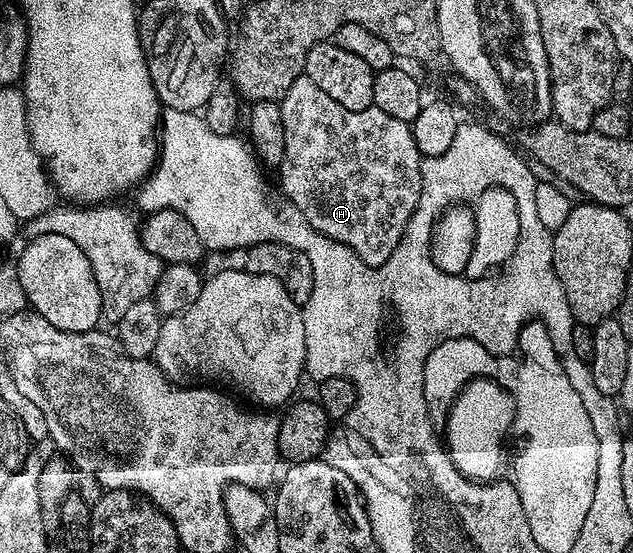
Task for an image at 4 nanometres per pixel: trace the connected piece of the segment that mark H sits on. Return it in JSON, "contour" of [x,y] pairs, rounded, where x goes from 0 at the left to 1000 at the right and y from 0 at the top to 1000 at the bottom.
{"contour":[[[483,134],[472,136],[464,146],[464,154],[458,154],[458,161],[452,161],[452,168],[441,181],[441,190],[445,197],[445,233],[452,241],[452,277],[439,304],[442,338],[449,344],[447,358],[479,385],[483,400],[498,418],[553,448],[578,479],[603,481],[619,463],[622,434],[629,436],[635,429],[635,421],[660,371],[660,356],[667,349],[667,313],[664,311],[667,282],[662,269],[657,268],[649,228],[629,219],[629,212],[616,212],[616,204],[603,204],[589,192],[570,201],[540,197],[540,190],[521,183],[521,175],[515,175],[515,168],[509,168],[509,161],[502,161],[502,154],[496,154],[496,146],[490,146],[490,139]]]}

